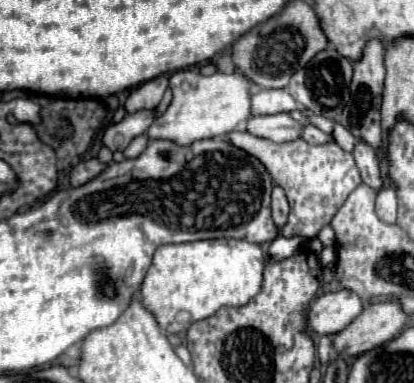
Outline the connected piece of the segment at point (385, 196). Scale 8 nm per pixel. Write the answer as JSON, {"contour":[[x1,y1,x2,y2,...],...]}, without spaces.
{"contour":[[387,187,387,189,381,189,377,193,377,203,375,203,375,211,377,211,377,217,385,223,395,223,397,219,397,197,395,197,395,189,393,187]]}

